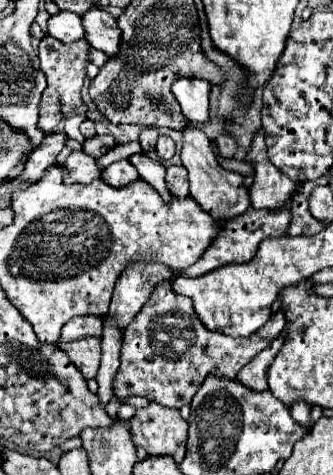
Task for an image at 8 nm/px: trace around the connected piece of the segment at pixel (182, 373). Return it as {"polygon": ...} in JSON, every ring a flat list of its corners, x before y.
{"polygon":[[163,281,155,287,155,293,151,293,151,301,143,305,139,317,135,317,135,325,129,325,127,333,123,333,121,367,113,381,115,395,119,399,141,395,165,407,181,409,183,405,191,403,191,397,197,393,207,373,219,371,219,375,235,377,239,369,247,365,261,349,265,349,285,325,285,313,279,309,261,329,249,337,213,333,203,327,193,309,193,301,185,295,177,295,171,289,171,281]]}

